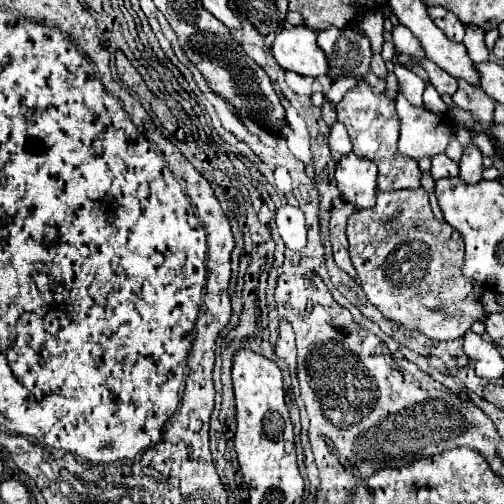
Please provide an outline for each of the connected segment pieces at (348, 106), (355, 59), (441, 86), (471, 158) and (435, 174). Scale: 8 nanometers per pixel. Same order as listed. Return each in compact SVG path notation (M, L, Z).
M362 78L352 90L346 92L346 96L336 104L338 122L342 122L348 130L348 136L354 146L354 154L364 156L372 160L378 166L378 190L380 192L392 192L392 190L418 190L420 184L420 170L418 162L414 162L414 168L408 168L410 160L400 160L396 156L396 140L398 140L398 114L396 114L396 102L386 94L372 92L370 84Z
M328 28L324 32L318 32L318 46L326 54L332 76L366 76L370 72L370 40L356 34L352 28Z
M420 60L418 62L424 70L426 70L426 74L428 74L428 78L430 78L430 82L438 88L438 92L440 94L454 94L456 92L456 88L458 88L458 84L456 84L456 80L448 74L448 72L444 72L442 68L438 68L436 64L432 64L430 60Z
M474 144L464 148L462 160L460 160L460 178L466 184L478 184L482 180L482 172L484 172L484 166L482 166L480 148L476 148Z
M440 154L440 156L434 156L432 158L432 170L430 170L432 178L434 180L440 180L440 178L454 178L458 176L458 164L452 162L446 154Z

